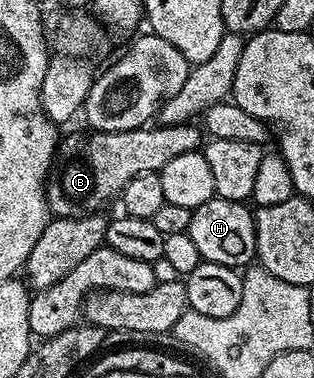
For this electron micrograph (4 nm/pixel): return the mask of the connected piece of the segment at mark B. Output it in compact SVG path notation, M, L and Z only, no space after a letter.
M154 124L152 127L99 133L84 131L60 138L53 167L45 183L45 201L50 214L58 217L86 217L101 213L109 200L120 198L123 187L135 175L160 173L171 159L200 150L203 133L196 124Z

